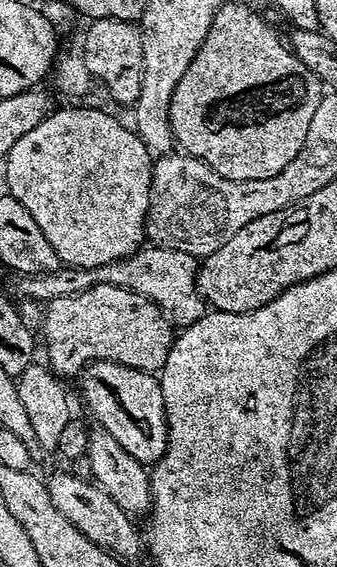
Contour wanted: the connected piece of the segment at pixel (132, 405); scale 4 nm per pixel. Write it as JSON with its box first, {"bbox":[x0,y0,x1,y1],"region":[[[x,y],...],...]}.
{"bbox":[80,360,169,466],"region":[[[96,360],[81,369],[80,380],[85,404],[90,414],[97,419],[94,421],[107,430],[107,434],[111,434],[111,438],[115,438],[115,442],[119,442],[119,446],[131,454],[131,458],[146,466],[152,466],[163,458],[169,441],[169,427],[161,381],[154,373],[119,362]]]}

